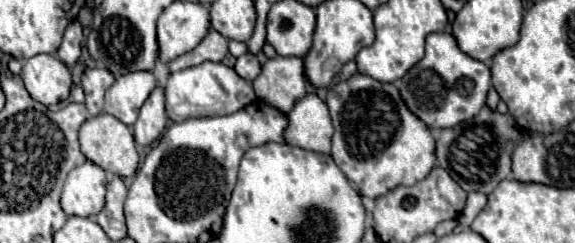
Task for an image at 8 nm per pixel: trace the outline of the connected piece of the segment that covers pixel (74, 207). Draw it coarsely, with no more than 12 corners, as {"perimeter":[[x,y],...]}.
{"perimeter":[[93,162],[67,176],[61,208],[95,216],[105,206],[107,174]]}

